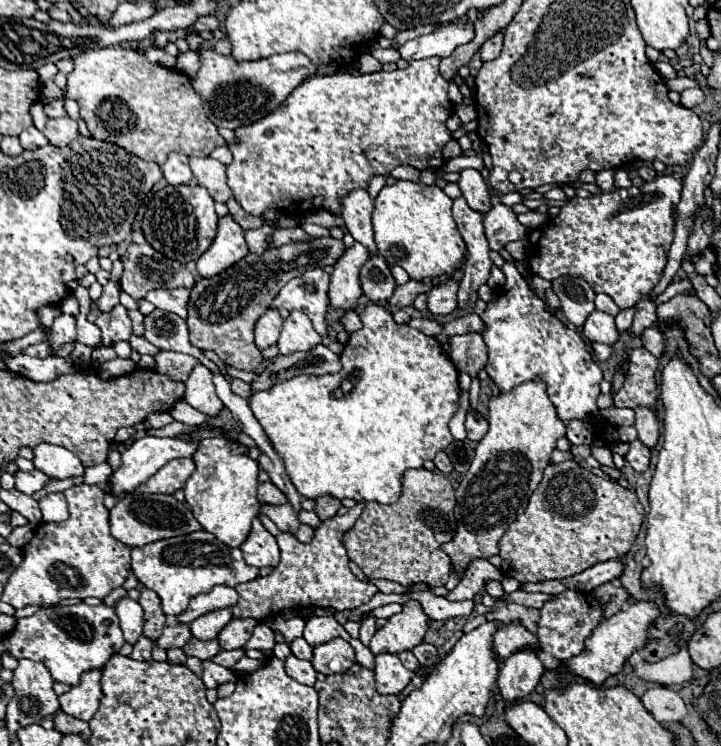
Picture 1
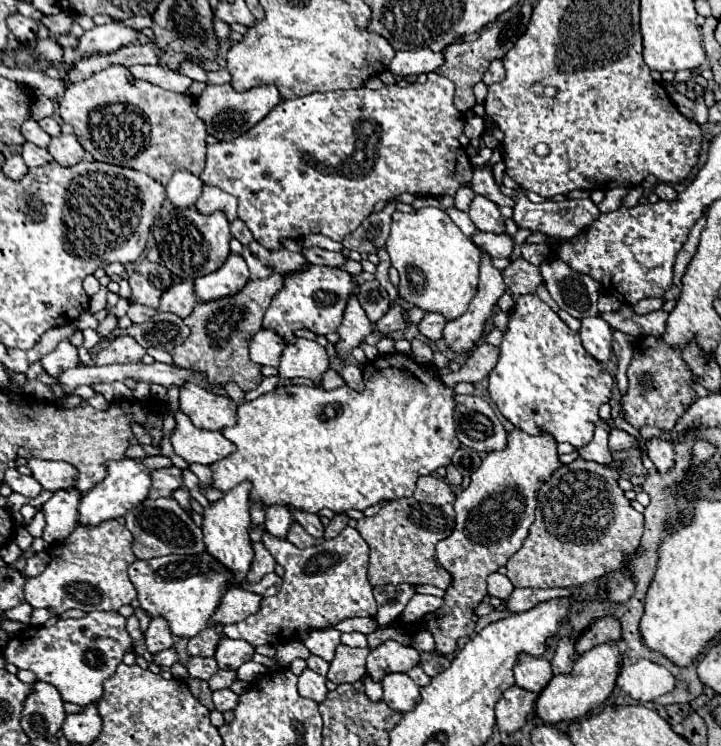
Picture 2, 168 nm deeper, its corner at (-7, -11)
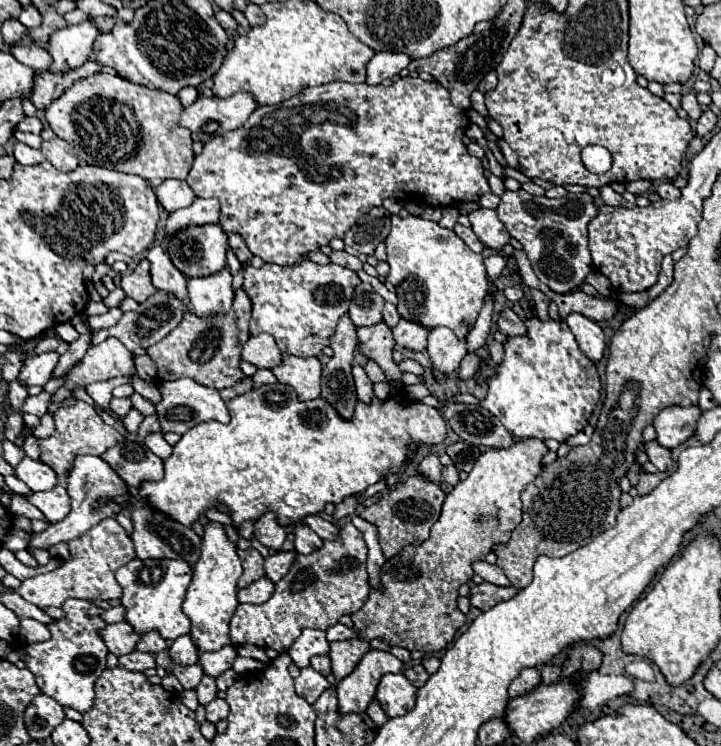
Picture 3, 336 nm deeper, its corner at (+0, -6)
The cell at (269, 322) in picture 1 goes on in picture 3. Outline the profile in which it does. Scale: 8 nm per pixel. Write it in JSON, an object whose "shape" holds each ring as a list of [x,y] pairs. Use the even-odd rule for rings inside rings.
{"shape":[[[257,334],[251,336],[243,346],[241,358],[255,364],[257,368],[275,368],[281,362],[281,350],[273,336]]]}

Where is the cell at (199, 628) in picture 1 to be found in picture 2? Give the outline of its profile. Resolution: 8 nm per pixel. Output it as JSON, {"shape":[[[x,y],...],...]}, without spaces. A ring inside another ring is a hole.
{"shape":[[[206,627],[196,637],[188,641],[188,655],[190,657],[214,657],[216,643],[220,641],[220,635],[214,631],[214,627]]]}

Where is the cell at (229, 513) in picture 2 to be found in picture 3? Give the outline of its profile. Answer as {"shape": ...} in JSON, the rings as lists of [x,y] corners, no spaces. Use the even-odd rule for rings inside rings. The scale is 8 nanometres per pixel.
{"shape":[[[219,522],[205,524],[199,562],[193,566],[193,582],[187,588],[183,610],[193,628],[191,638],[201,652],[213,652],[229,644],[229,620],[237,608],[237,580],[243,574],[237,544],[229,540],[225,526]]]}

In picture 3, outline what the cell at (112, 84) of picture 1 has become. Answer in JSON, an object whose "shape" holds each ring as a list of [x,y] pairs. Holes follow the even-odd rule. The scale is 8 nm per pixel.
{"shape":[[[97,72],[89,78],[77,80],[69,90],[65,90],[57,100],[53,100],[45,114],[51,130],[67,140],[71,148],[77,152],[81,160],[87,164],[137,174],[145,178],[153,188],[157,188],[165,178],[181,178],[185,180],[193,166],[193,148],[191,134],[179,124],[179,116],[183,112],[183,104],[179,96],[173,96],[163,90],[151,90],[141,84],[133,84],[121,76],[111,76],[105,72]]]}

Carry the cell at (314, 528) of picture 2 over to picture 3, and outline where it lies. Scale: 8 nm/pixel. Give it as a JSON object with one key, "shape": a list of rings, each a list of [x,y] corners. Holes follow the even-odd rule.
{"shape":[[[317,514],[307,516],[307,518],[303,520],[303,524],[307,524],[307,526],[309,526],[319,538],[323,538],[323,540],[335,540],[337,534],[339,534],[339,526],[337,526],[337,524],[327,522],[327,520],[323,520],[321,516],[317,516]]]}

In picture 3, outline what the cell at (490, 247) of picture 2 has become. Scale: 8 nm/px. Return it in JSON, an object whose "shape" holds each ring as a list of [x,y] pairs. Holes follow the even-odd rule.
{"shape":[[[455,224],[455,234],[473,250],[473,252],[483,252],[485,250],[485,246],[483,246],[483,242],[477,238],[477,234],[471,230],[471,228],[465,228],[465,226],[461,226],[461,224]]]}

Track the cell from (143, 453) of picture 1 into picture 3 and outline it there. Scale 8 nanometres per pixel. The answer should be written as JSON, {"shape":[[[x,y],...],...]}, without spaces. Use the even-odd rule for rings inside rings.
{"shape":[[[77,456],[75,462],[73,462],[71,472],[67,474],[67,492],[71,496],[69,516],[65,520],[57,522],[57,524],[51,524],[45,532],[33,534],[29,546],[49,548],[51,544],[57,544],[57,542],[69,542],[69,540],[79,538],[81,534],[85,534],[91,526],[99,524],[101,520],[117,516],[127,506],[127,502],[117,502],[117,498],[129,494],[129,486],[101,456]],[[101,498],[105,498],[107,502],[101,504],[99,502]]]}

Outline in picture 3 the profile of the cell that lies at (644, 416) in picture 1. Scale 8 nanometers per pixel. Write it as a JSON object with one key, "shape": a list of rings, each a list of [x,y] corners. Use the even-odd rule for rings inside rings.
{"shape":[[[657,440],[653,442],[645,442],[645,454],[649,456],[649,460],[653,462],[653,466],[659,472],[667,472],[673,468],[673,460],[671,460],[671,452],[667,448],[663,448]]]}

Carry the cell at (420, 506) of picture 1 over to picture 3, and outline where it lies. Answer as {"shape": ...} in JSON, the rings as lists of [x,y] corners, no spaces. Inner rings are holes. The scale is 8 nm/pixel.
{"shape":[[[415,474],[401,480],[393,490],[383,494],[375,504],[365,506],[359,516],[377,528],[383,556],[389,560],[401,554],[405,546],[409,544],[417,546],[425,542],[425,538],[429,538],[429,530],[433,522],[437,522],[437,518],[441,516],[443,500],[445,500],[445,492],[439,488],[437,482],[431,482],[425,476]]]}

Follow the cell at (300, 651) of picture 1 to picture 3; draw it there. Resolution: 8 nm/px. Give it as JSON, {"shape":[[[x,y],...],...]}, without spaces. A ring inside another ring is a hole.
{"shape":[[[313,656],[311,658],[311,668],[321,672],[323,676],[331,674],[331,664],[329,664],[329,656]]]}

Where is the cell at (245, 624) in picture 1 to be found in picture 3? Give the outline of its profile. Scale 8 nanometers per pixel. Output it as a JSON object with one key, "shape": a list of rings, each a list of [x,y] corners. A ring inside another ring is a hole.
{"shape":[[[227,644],[217,652],[201,652],[199,664],[203,666],[203,672],[207,676],[217,678],[219,674],[223,674],[225,670],[229,670],[233,666],[235,658],[237,658],[237,648],[233,644]]]}

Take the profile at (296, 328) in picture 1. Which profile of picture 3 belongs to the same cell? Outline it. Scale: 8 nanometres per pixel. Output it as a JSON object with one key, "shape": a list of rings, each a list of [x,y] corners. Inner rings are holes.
{"shape":[[[283,354],[283,360],[279,366],[273,368],[273,374],[279,382],[293,386],[301,400],[313,400],[321,394],[319,358],[297,358],[291,354]]]}

